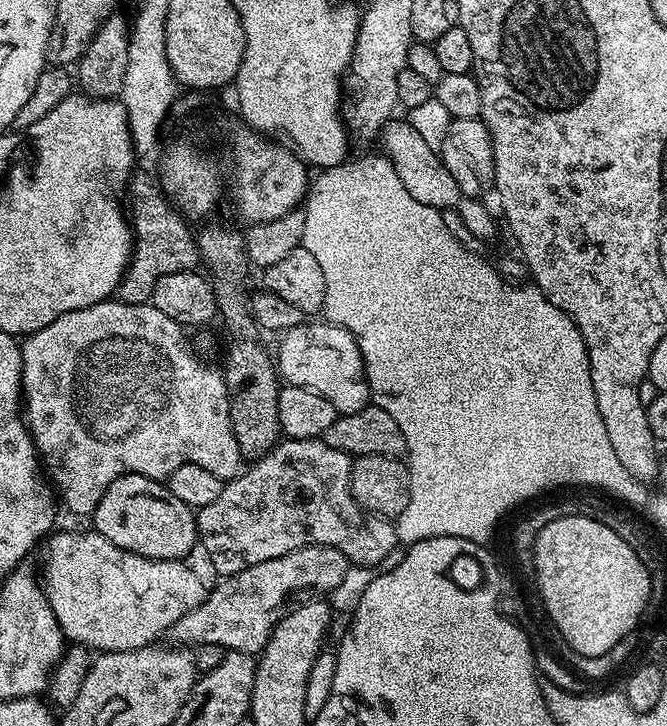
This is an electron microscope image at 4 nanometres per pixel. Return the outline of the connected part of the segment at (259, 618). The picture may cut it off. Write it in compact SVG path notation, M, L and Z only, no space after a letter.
M307 544L305 548L282 554L282 558L270 558L270 562L246 566L246 570L223 577L219 581L221 584L213 592L211 589L197 608L182 614L178 622L171 624L166 633L167 643L172 646L213 644L229 652L259 654L264 651L266 642L276 629L281 609L285 607L283 604L295 592L304 592L309 588L312 594L328 594L324 592L334 591L347 578L348 568L350 562L346 554L325 544Z

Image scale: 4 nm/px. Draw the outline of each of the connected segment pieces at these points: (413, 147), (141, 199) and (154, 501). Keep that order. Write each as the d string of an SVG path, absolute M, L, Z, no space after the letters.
M396 118L384 125L378 140L384 143L383 155L394 166L398 178L402 178L402 186L406 186L406 191L410 198L422 202L422 206L430 206L447 210L456 208L460 204L460 216L464 219L464 224L468 227L468 232L472 236L477 236L480 240L488 240L496 232L496 220L488 213L488 208L480 198L465 198L458 190L458 184L454 178L450 178L450 172L440 160L439 151L427 140L414 130L411 124L403 119Z
M137 171L128 181L127 195L132 196L132 208L130 204L132 258L128 261L128 269L124 271L124 277L120 279L118 296L125 304L147 304L152 299L154 286L158 286L158 278L166 278L166 274L191 272L201 263L200 249L196 246L194 232L188 229L189 221L173 208L155 175L147 176L146 173Z
M126 474L110 482L106 494L102 494L90 520L91 523L96 523L93 524L95 531L100 532L110 542L114 542L114 546L151 560L184 560L191 554L192 547L195 549L198 544L194 509L186 506L186 502L174 498L174 494L170 494L167 483L151 480L142 474Z

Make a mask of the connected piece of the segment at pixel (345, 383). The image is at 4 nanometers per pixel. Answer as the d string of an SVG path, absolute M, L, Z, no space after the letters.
M319 323L299 324L279 337L280 349L275 349L274 363L281 381L322 394L322 398L331 402L336 413L342 416L369 407L368 379L358 342L337 324Z

